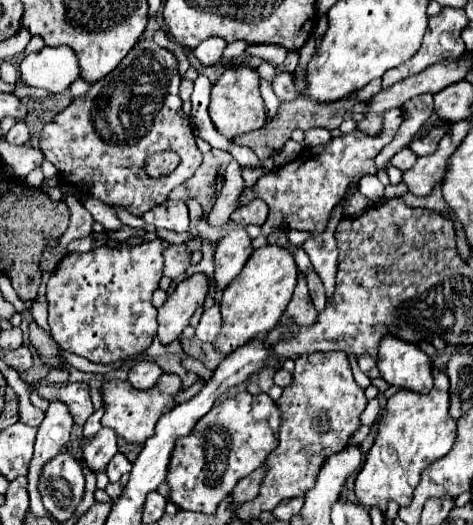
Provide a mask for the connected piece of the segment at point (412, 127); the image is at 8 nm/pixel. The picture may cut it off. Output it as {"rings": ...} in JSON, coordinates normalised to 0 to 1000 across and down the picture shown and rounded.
{"rings":[[[888,179],[869,187],[850,202],[854,210],[854,232],[837,255],[837,263],[799,293],[795,320],[820,316],[829,293],[837,293],[841,286],[858,282],[863,270],[888,251],[888,244],[901,236],[901,229],[909,225],[909,217],[918,213],[918,194],[913,194],[913,179]]]}

